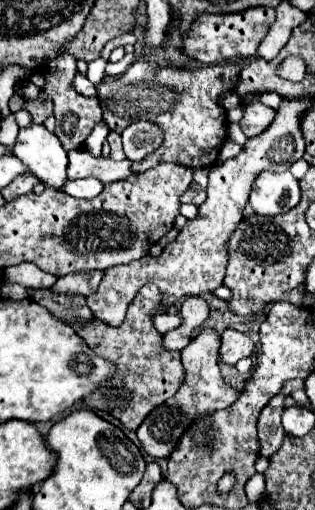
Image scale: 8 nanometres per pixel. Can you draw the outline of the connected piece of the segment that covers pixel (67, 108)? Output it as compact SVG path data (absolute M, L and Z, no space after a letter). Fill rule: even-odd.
M60 54L50 62L50 72L44 74L44 92L54 100L54 118L56 118L56 136L60 138L62 146L70 152L76 148L82 148L86 138L90 136L94 124L102 118L102 108L98 98L88 98L82 96L74 90L74 76L76 76L76 58L72 54Z

